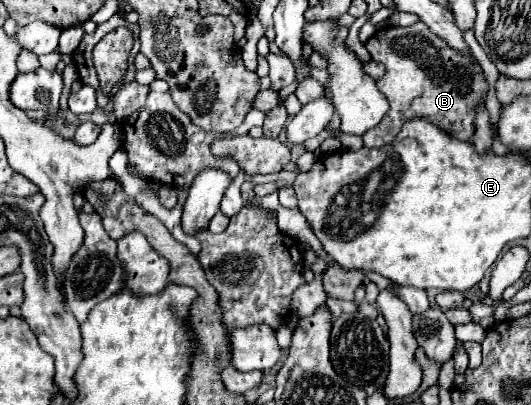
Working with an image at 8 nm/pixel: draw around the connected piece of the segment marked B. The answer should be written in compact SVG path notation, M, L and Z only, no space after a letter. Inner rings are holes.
M416 22L406 28L380 28L372 38L366 40L364 46L370 52L372 60L382 62L386 68L384 76L378 80L378 88L390 102L390 110L380 120L380 124L362 136L366 148L382 148L384 144L392 144L402 124L412 118L424 118L432 124L438 124L438 128L462 142L468 142L468 138L472 138L476 104L484 102L488 92L488 84L480 66L472 64L468 56L448 48L448 44L434 36L424 22ZM430 46L438 54L434 60L436 64L426 64Z

